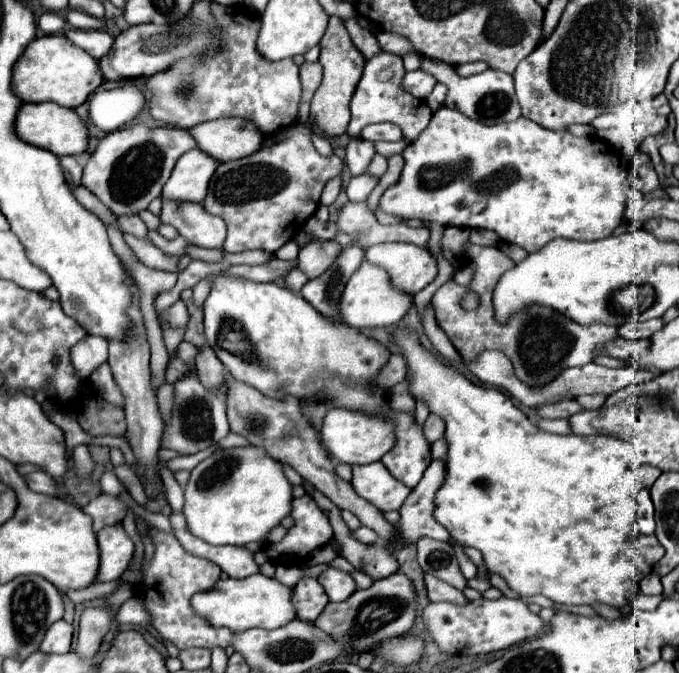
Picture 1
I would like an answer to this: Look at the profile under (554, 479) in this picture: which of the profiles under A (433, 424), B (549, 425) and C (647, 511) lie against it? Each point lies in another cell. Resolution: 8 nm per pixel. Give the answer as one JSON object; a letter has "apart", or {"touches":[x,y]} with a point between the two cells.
{"A":{"touches":[440,419]},"B":{"touches":[550,432]},"C":{"touches":[636,511]}}

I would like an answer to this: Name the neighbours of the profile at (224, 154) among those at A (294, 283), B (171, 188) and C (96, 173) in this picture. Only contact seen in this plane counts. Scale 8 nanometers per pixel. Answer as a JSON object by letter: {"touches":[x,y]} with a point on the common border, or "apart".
{"A":"apart","B":{"touches":[209,154]},"C":{"touches":[192,137]}}

